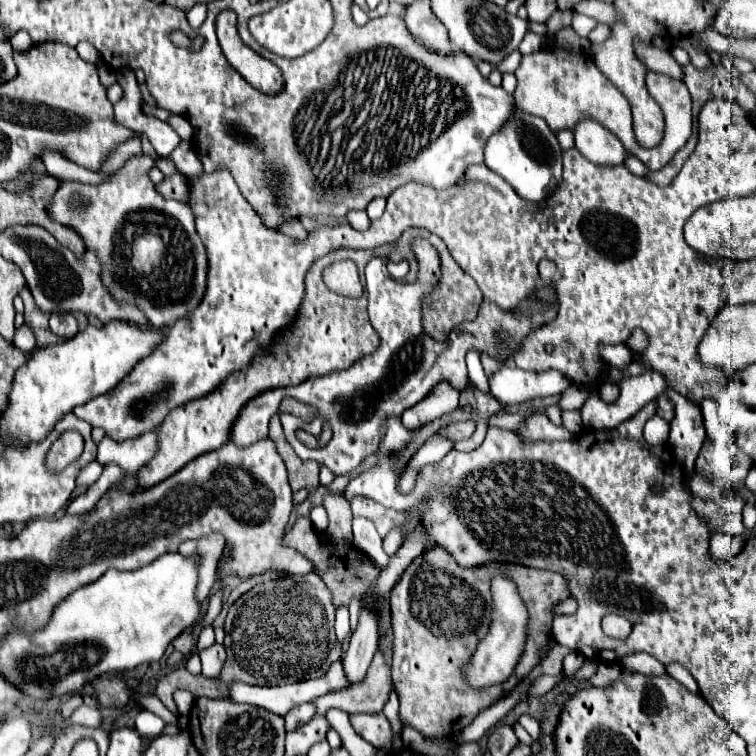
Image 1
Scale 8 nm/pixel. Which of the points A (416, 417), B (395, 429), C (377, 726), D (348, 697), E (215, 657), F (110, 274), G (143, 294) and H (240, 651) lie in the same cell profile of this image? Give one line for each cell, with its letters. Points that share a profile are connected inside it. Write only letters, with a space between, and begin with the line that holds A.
A
B
C
D
E
F G
H

